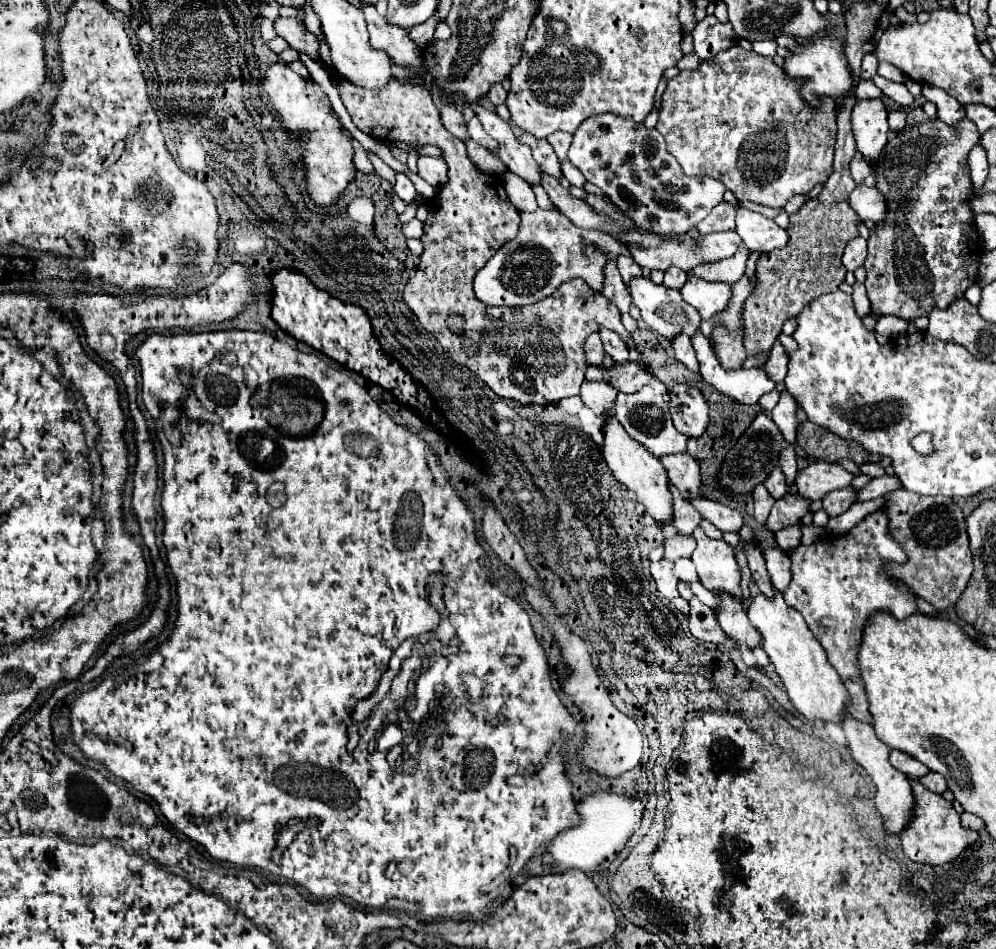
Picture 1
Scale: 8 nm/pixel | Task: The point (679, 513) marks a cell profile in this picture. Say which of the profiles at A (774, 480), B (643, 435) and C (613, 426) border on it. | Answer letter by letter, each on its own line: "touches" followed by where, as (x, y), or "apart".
A: apart
B: apart
C: touches (671, 501)

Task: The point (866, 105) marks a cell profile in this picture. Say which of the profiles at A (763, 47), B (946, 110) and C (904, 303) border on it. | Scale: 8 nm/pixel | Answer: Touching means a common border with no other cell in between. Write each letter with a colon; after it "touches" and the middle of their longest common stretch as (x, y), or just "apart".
A: apart
B: apart
C: touches (882, 148)

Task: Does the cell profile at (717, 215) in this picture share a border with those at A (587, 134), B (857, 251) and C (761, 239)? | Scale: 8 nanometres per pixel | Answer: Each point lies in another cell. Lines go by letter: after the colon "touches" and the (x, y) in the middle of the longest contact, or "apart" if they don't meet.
A: touches (707, 215)
B: apart
C: touches (735, 217)

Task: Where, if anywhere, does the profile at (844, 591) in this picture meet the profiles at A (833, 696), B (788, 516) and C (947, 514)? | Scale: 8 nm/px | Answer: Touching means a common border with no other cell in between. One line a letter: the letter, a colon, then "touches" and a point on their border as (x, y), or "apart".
A: touches (813, 635)
B: apart
C: touches (892, 536)

